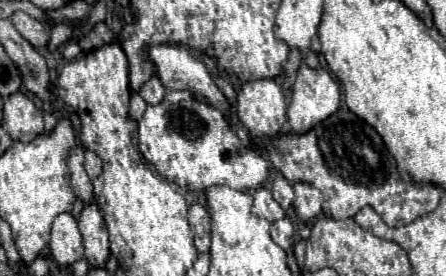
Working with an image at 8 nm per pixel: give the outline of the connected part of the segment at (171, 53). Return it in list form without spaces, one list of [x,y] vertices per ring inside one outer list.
[[[148,45],[146,47],[146,57],[154,63],[158,77],[160,77],[162,85],[168,91],[172,91],[172,89],[188,89],[196,99],[202,99],[204,103],[214,103],[224,113],[230,109],[230,103],[226,101],[226,97],[214,85],[206,65],[200,61],[200,57],[192,55],[192,51],[186,45]]]

